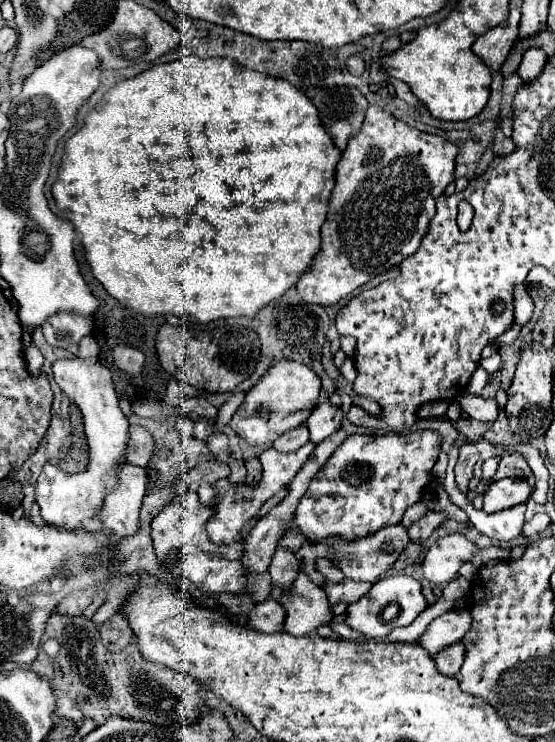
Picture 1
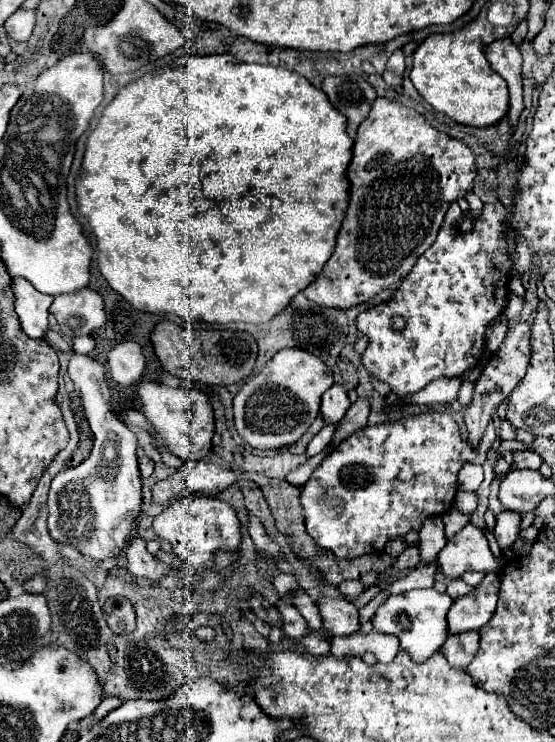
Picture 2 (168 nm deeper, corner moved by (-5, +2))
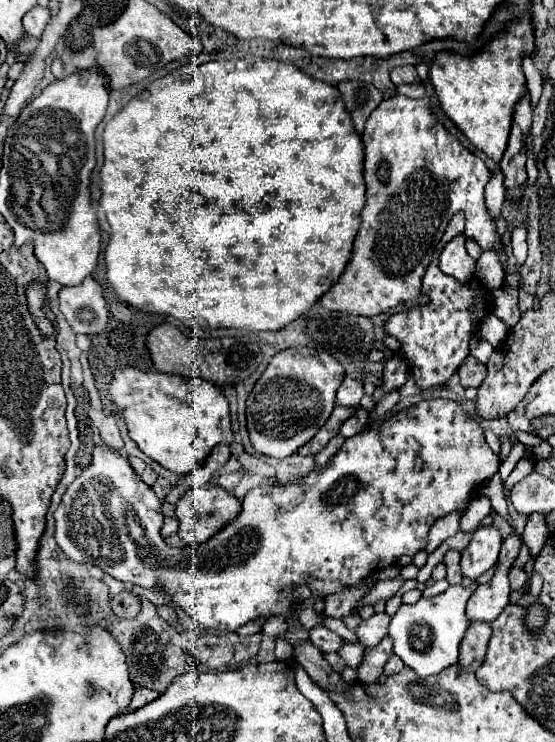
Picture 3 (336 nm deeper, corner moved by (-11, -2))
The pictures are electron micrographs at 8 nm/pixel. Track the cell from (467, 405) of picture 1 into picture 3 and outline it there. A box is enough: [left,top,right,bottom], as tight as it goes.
[56,398,500,632]

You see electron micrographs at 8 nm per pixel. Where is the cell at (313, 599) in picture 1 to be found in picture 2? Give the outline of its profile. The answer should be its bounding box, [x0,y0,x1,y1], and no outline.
[318,598,358,636]

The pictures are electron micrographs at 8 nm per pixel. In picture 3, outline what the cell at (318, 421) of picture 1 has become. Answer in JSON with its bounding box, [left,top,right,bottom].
[336,376,364,406]

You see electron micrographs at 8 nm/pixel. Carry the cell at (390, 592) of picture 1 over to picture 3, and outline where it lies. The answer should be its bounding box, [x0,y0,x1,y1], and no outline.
[390,584,472,678]

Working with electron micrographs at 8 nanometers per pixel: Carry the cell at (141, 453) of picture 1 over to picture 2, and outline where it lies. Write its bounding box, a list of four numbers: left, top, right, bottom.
[138,448,154,478]

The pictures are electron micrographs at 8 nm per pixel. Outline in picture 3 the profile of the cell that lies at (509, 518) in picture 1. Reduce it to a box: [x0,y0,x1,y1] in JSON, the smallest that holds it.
[466,534,522,622]

